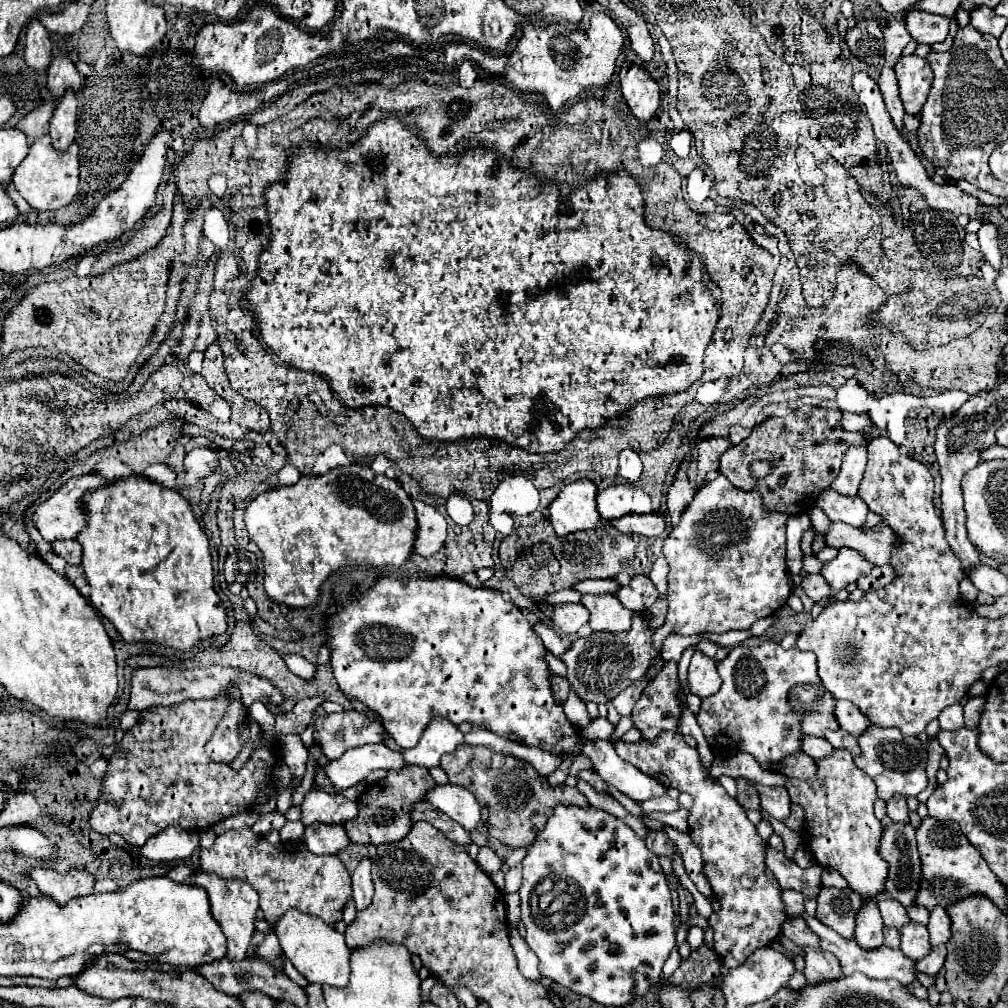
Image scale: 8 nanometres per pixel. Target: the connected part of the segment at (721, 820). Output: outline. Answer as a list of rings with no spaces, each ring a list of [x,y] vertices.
[[[664,730],[656,740],[624,742],[614,740],[616,754],[656,778],[664,786],[678,788],[694,796],[690,824],[690,836],[702,852],[704,872],[720,902],[720,910],[710,916],[710,928],[714,930],[714,950],[726,968],[738,968],[758,948],[768,946],[780,932],[788,918],[782,902],[782,888],[776,876],[766,868],[764,858],[768,844],[758,836],[756,826],[748,820],[740,804],[714,782],[708,770],[702,766],[696,748],[690,748],[678,732]]]

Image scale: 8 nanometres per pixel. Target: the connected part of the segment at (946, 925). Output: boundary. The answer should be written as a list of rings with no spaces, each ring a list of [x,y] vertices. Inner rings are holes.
[[[936,906],[930,912],[930,922],[928,922],[928,932],[930,932],[932,946],[940,946],[940,944],[946,944],[950,940],[950,936],[952,936],[950,926],[952,926],[952,922],[950,922],[950,916],[946,914],[946,910]]]

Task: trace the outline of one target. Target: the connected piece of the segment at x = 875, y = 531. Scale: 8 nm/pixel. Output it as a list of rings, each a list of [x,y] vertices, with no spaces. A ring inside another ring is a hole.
[[[836,522],[828,528],[824,540],[826,546],[834,546],[834,548],[848,546],[860,550],[874,566],[890,564],[892,552],[898,546],[898,534],[886,522],[880,522],[878,526],[868,530],[852,528],[852,526],[844,526],[842,522]]]

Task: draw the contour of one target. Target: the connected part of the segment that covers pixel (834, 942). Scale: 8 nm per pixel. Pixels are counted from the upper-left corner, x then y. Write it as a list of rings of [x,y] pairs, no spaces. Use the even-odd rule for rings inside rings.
[[[804,914],[804,918],[806,918],[808,926],[820,936],[822,948],[828,950],[828,952],[832,952],[832,954],[838,958],[838,962],[840,962],[840,966],[842,966],[842,970],[844,970],[844,976],[852,976],[854,972],[862,972],[862,974],[866,974],[868,978],[874,978],[874,980],[890,980],[890,978],[894,978],[894,980],[902,982],[904,986],[916,980],[916,962],[914,962],[912,958],[904,956],[900,950],[892,950],[892,948],[880,946],[878,950],[866,952],[866,950],[862,950],[862,948],[856,944],[856,940],[840,938],[840,934],[836,934],[836,932],[830,930],[828,926],[824,926],[820,920],[810,918],[810,916],[806,916],[806,914]]]

